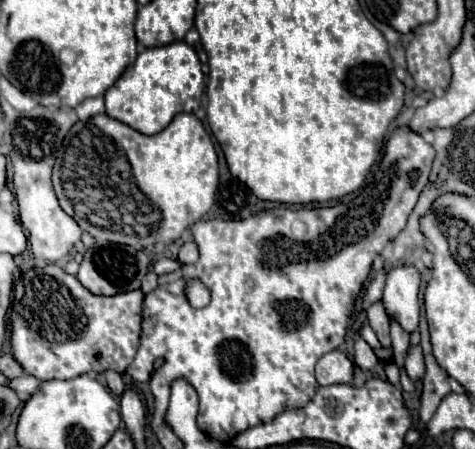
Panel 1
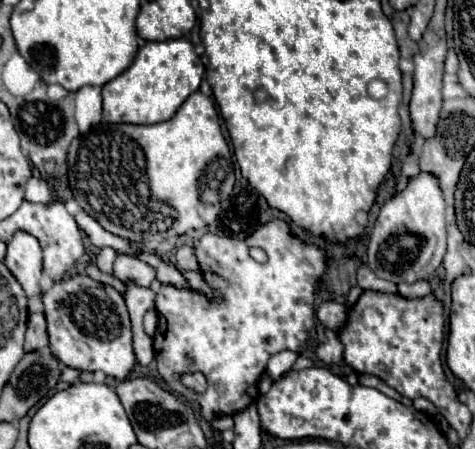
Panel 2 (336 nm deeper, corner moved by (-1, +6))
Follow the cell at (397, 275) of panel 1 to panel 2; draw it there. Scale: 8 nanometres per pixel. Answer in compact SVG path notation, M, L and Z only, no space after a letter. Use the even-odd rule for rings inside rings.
M419 172L407 180L405 190L395 192L379 212L379 218L373 226L367 264L369 268L385 280L395 284L415 282L425 276L431 276L443 262L445 256L445 198L439 186L439 178L433 172Z

